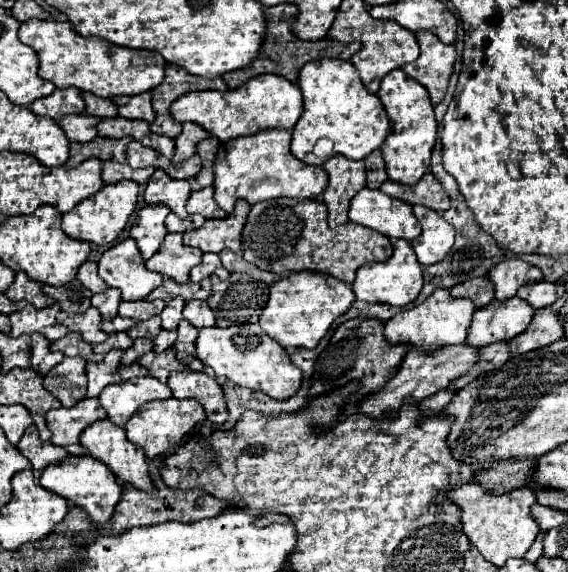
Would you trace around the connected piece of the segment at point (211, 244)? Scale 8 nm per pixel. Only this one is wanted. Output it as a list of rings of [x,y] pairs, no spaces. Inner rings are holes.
[[[238,200],[234,212],[224,220],[206,220],[206,224],[194,232],[184,234],[184,244],[200,248],[202,252],[220,252],[224,248],[240,254],[242,252],[242,224],[250,212],[246,200]]]

